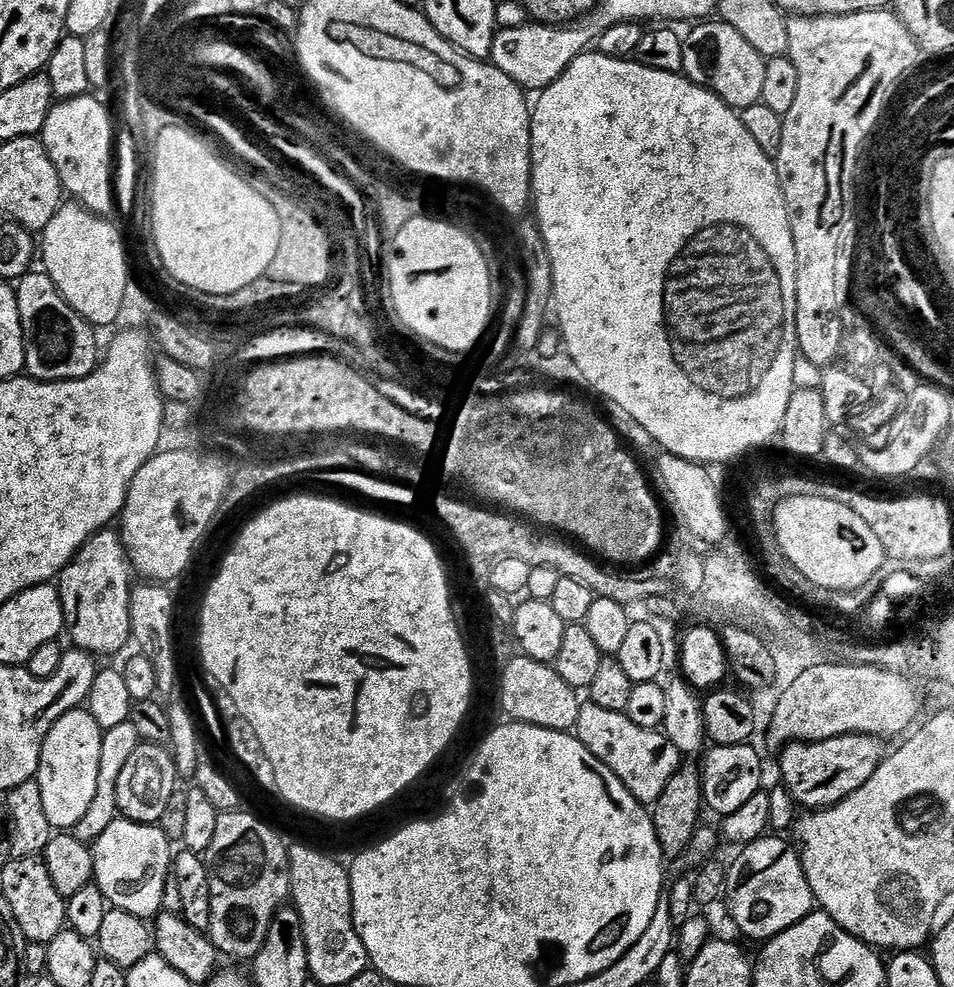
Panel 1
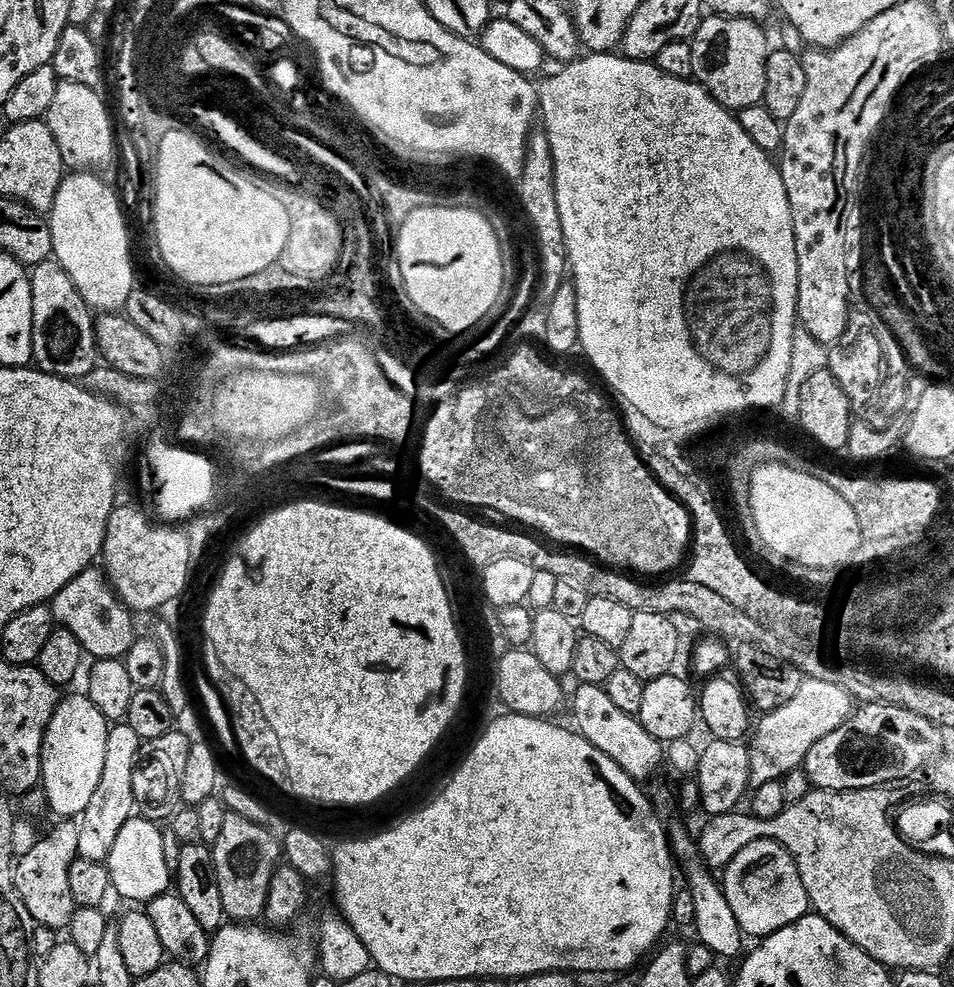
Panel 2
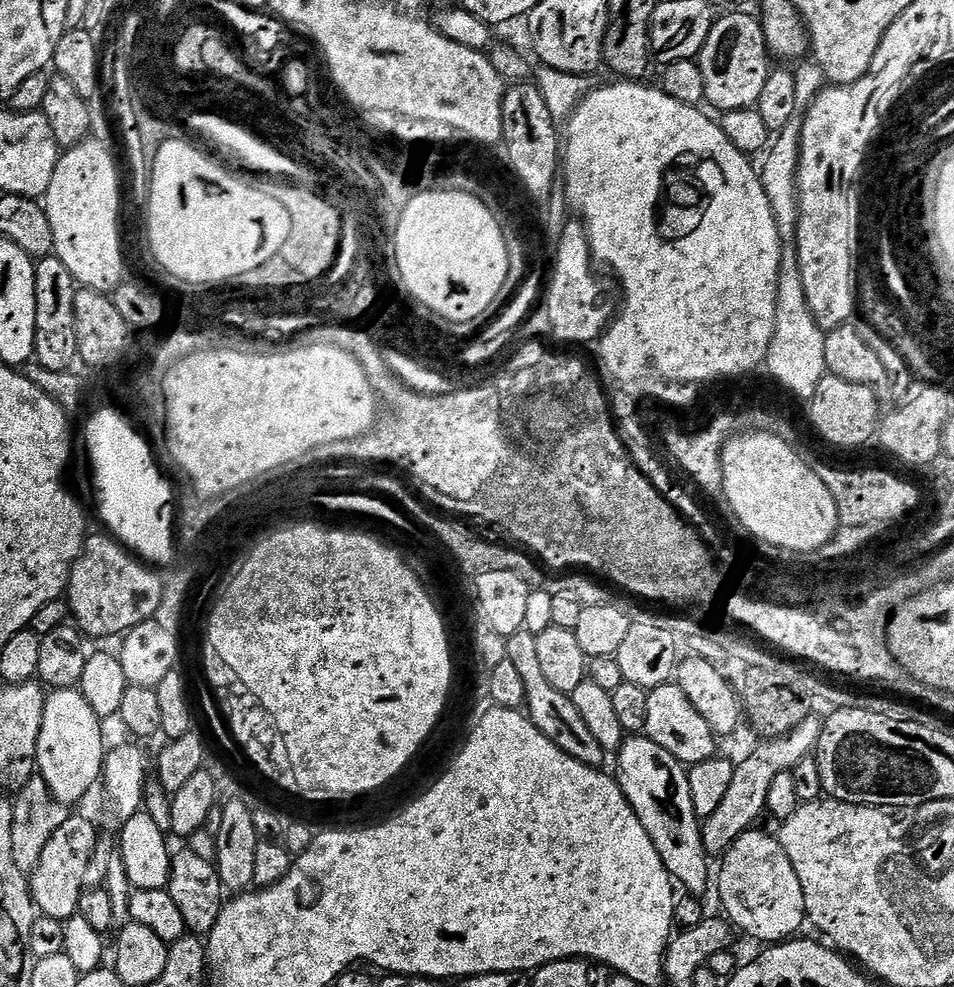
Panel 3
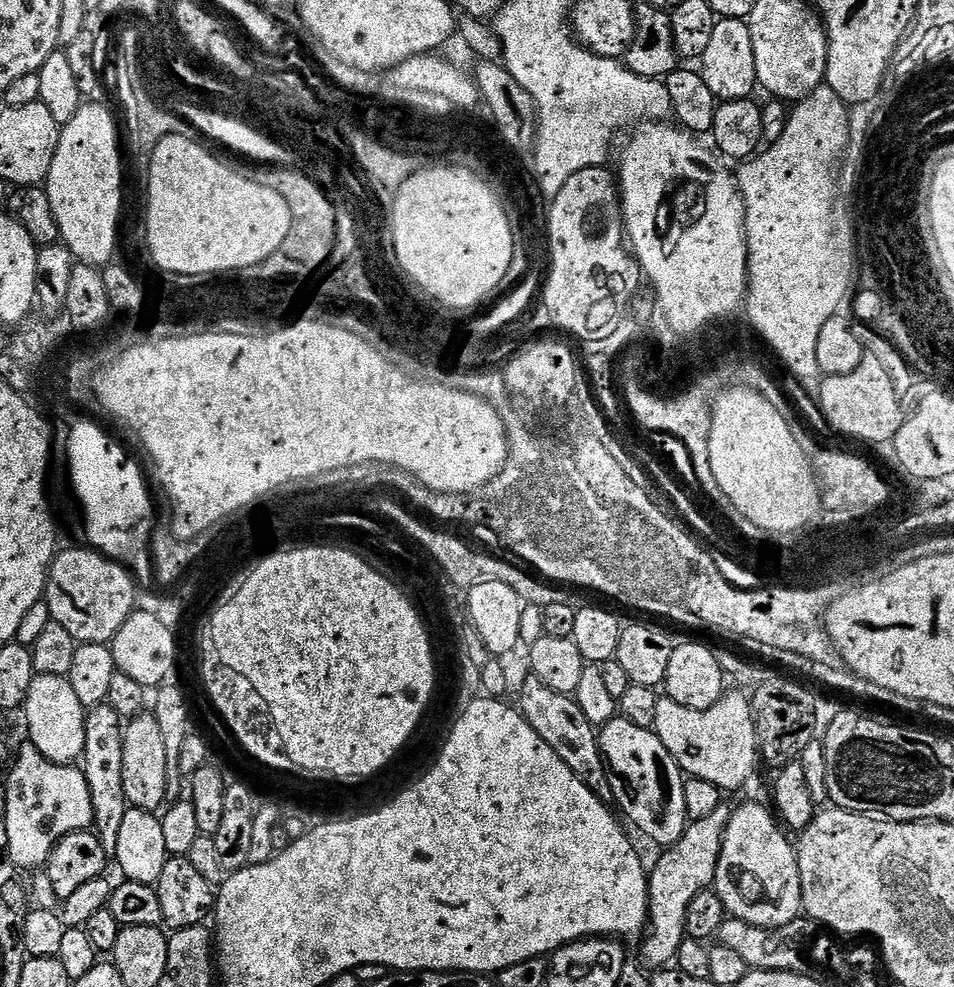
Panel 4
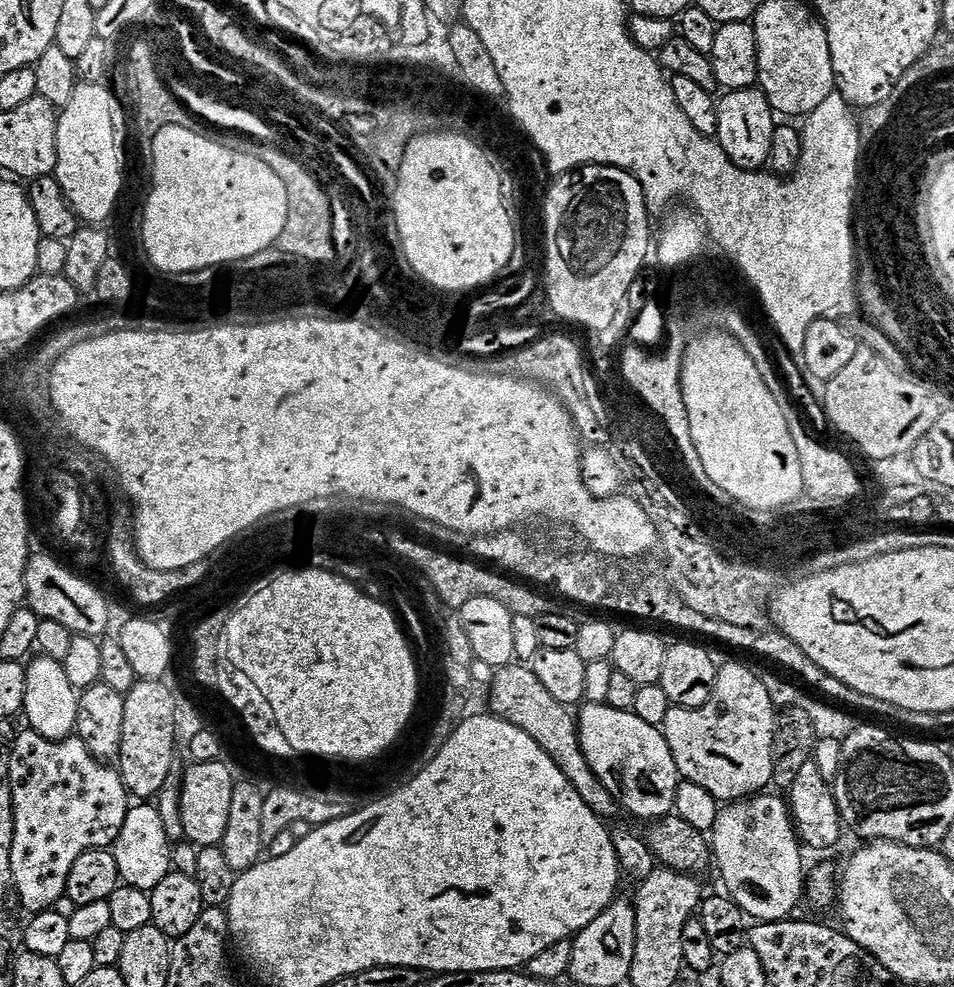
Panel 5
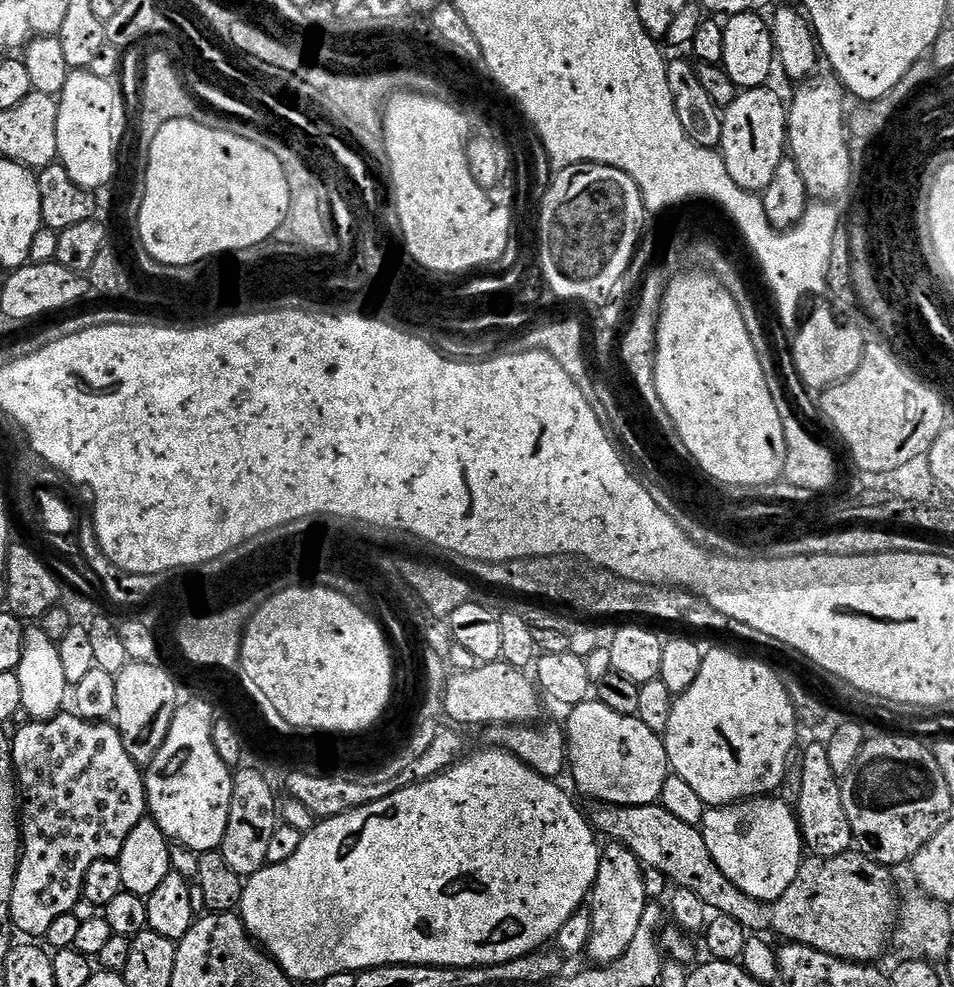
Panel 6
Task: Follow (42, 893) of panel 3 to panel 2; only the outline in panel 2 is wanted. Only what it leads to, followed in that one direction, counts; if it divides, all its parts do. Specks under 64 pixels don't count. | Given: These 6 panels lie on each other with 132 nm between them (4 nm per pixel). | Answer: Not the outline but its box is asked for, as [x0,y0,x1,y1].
[14,823,79,930]

